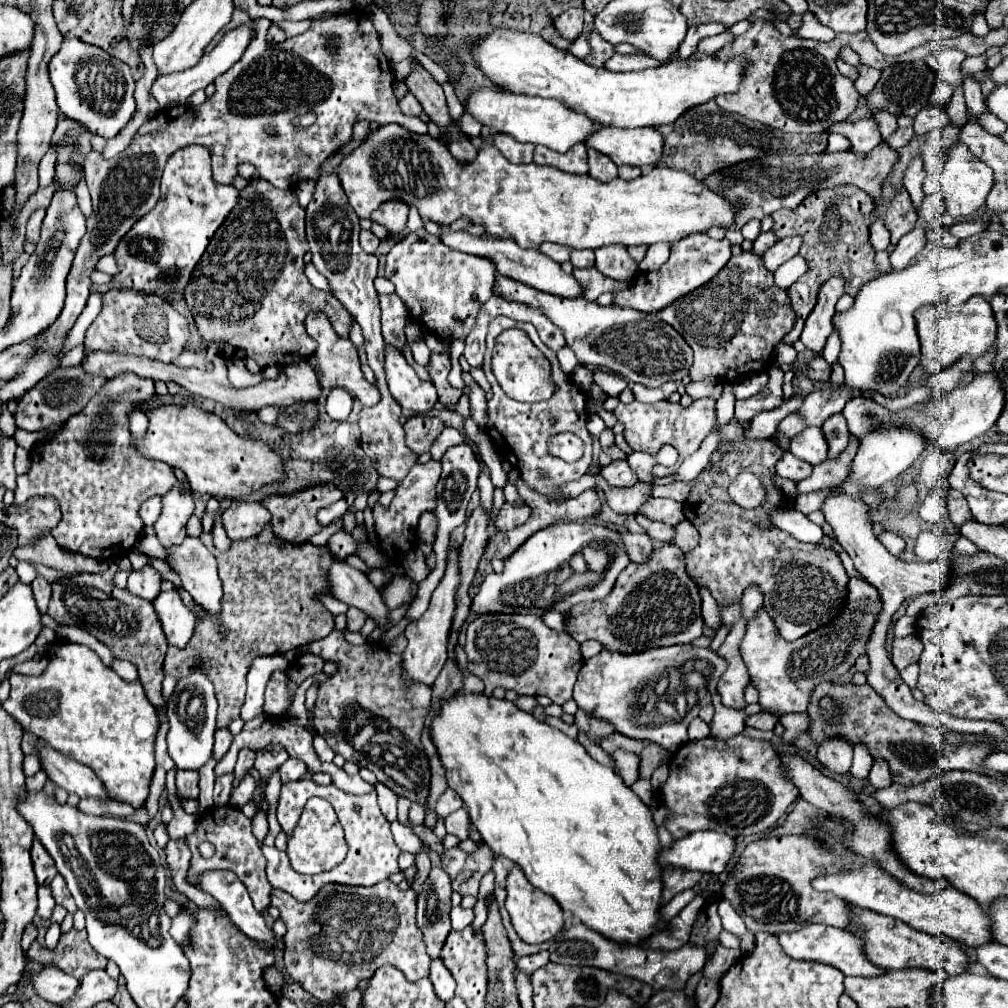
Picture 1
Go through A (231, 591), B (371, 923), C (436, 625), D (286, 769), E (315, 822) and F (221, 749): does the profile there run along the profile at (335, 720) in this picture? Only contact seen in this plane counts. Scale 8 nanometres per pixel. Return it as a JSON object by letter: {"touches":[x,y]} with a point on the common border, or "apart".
{"A":{"touches":[321,637]},"B":"apart","C":{"touches":[412,680]},"D":"apart","E":"apart","F":"apart"}

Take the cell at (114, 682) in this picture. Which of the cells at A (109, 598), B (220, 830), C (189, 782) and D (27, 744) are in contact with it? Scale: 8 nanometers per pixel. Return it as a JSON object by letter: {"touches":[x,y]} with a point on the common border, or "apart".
{"A":{"touches":[146,694]},"B":"apart","C":"apart","D":{"touches":[32,733]}}

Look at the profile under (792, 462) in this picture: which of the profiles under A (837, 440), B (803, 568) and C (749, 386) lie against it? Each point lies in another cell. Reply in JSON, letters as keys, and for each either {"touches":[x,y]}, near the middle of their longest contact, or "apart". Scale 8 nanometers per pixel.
{"A":"apart","B":{"touches":[777,461]},"C":"apart"}

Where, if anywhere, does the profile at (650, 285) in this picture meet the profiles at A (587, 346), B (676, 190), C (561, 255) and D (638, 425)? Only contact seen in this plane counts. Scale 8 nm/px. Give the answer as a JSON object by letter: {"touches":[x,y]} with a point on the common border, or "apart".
{"A":{"touches":[632,309]},"B":{"touches":[685,237]},"C":"apart","D":"apart"}

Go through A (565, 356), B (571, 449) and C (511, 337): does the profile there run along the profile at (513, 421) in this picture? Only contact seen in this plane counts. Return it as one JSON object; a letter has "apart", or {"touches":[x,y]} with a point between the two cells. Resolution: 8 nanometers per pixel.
{"A":{"touches":[561,367]},"B":{"touches":[561,457]},"C":{"touches":[551,375]}}

